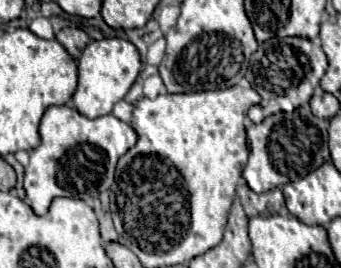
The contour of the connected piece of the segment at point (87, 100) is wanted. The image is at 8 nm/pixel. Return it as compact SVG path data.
M124 38L92 40L82 50L82 56L78 60L78 83L76 92L72 96L74 108L86 118L98 118L98 116L110 114L114 104L128 94L130 86L140 74L140 68L142 68L140 54L132 42Z

